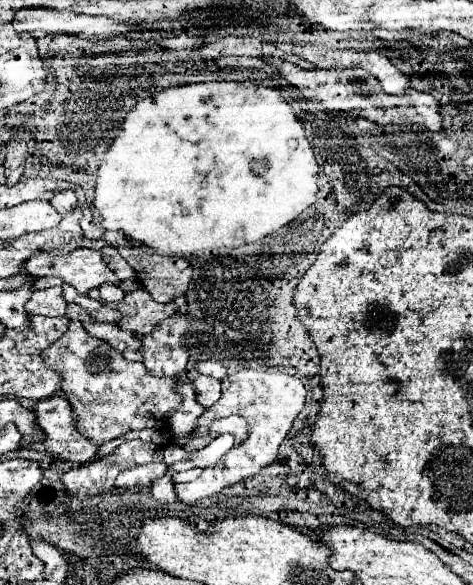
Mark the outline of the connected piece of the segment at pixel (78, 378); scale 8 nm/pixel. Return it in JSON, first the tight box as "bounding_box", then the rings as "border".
{"bounding_box":[41,321,181,445],"border":[[[71,321],[65,335],[57,343],[51,343],[41,353],[41,357],[45,359],[45,365],[49,365],[61,373],[61,391],[63,391],[65,399],[69,401],[71,409],[75,411],[73,421],[75,421],[77,431],[83,433],[85,437],[89,437],[97,445],[117,439],[117,437],[125,435],[127,431],[139,431],[139,429],[147,429],[147,427],[165,433],[165,429],[169,427],[169,417],[173,415],[175,407],[181,403],[181,397],[175,393],[175,385],[177,385],[175,379],[149,375],[149,371],[145,369],[143,363],[127,361],[109,343],[91,337],[79,321]]]}

